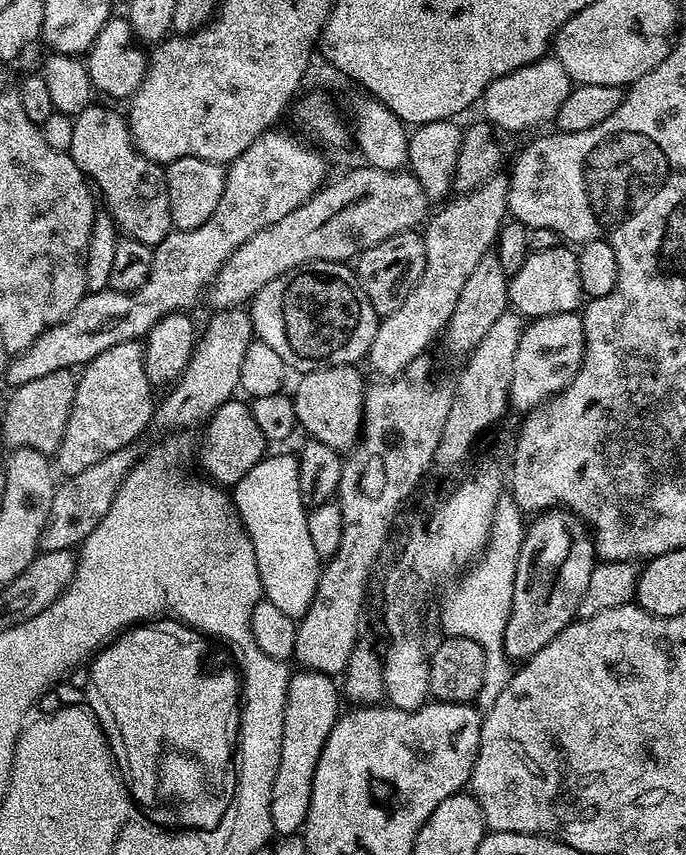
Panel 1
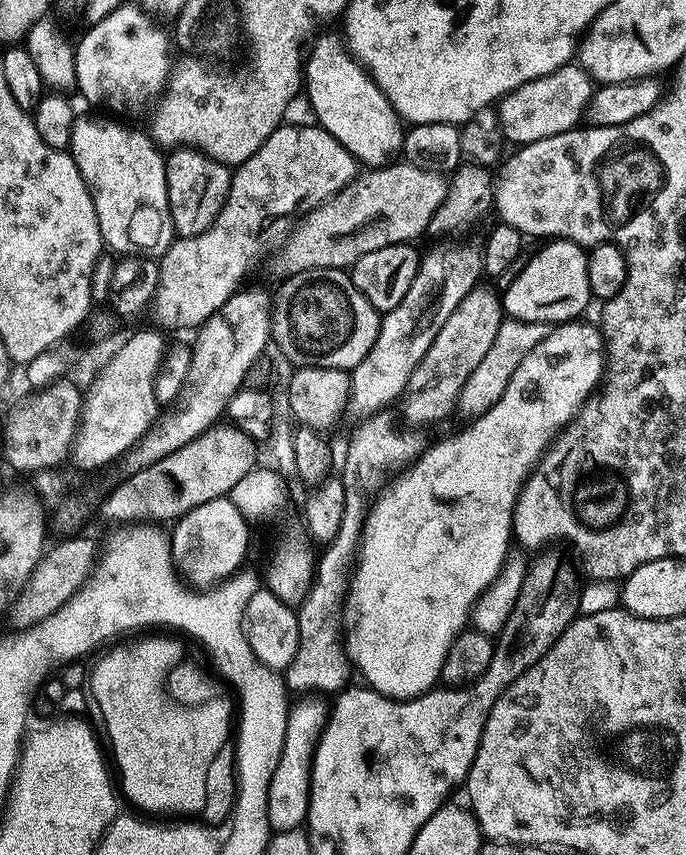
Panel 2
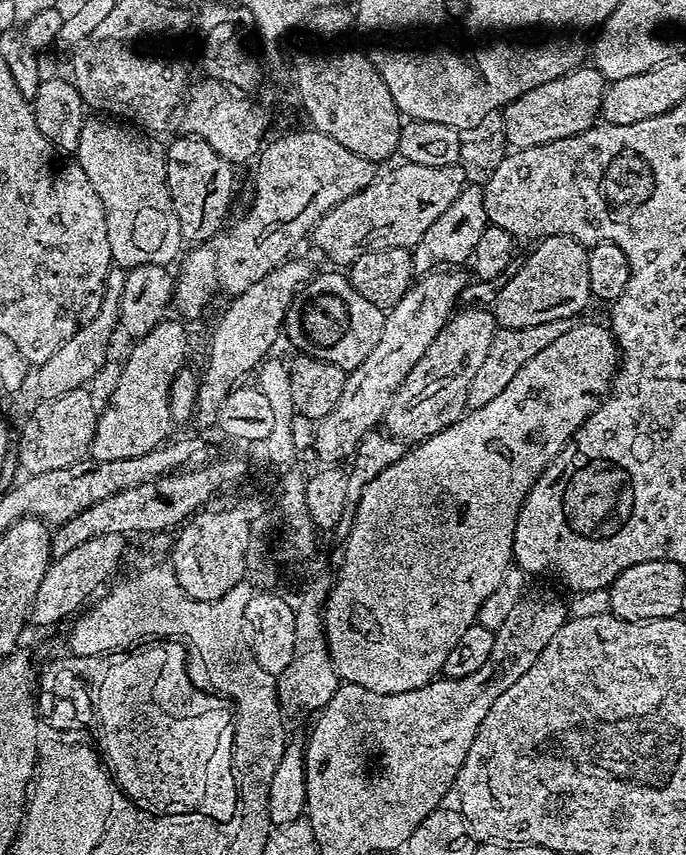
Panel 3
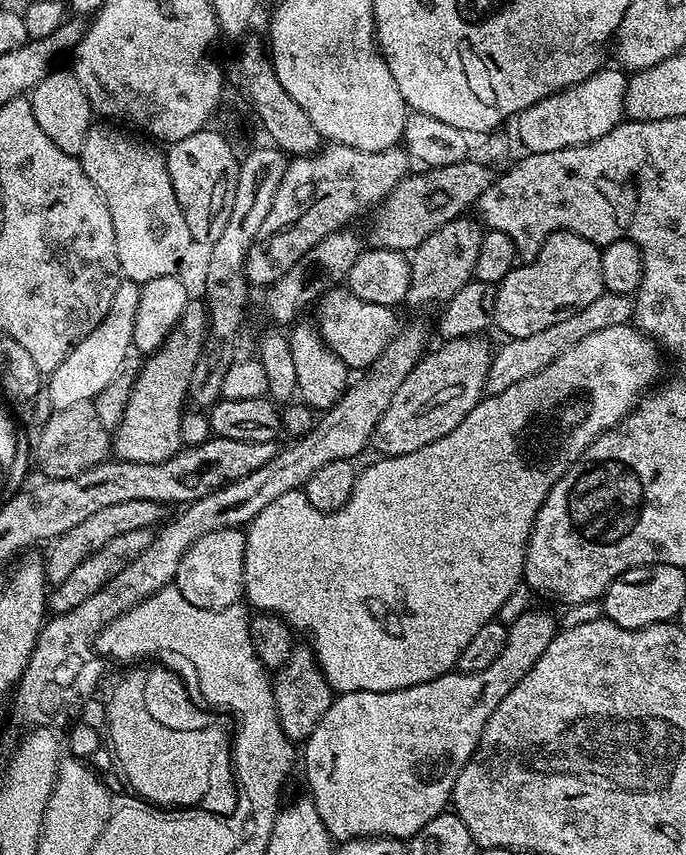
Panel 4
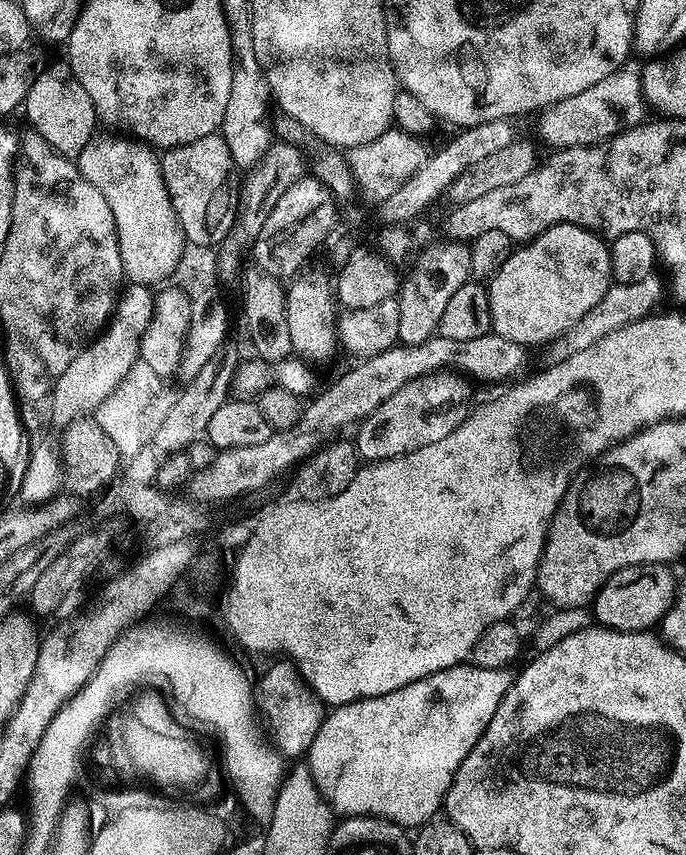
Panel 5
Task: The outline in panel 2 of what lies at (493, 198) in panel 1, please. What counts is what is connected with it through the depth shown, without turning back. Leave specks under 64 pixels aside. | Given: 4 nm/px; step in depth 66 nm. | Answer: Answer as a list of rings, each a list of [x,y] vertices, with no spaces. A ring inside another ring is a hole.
[[[436,246],[421,257],[418,274],[410,284],[410,290],[406,290],[406,298],[402,298],[402,302],[398,302],[394,310],[383,313],[380,333],[374,346],[370,346],[366,358],[362,358],[362,362],[358,362],[358,366],[351,369],[352,393],[348,396],[347,407],[349,413],[353,412],[356,418],[367,418],[387,409],[392,406],[388,404],[395,400],[397,403],[403,397],[408,391],[408,383],[418,362],[422,362],[426,350],[430,350],[434,338],[438,338],[438,330],[442,330],[446,318],[454,314],[454,306],[458,306],[458,302],[462,302],[462,298],[466,298],[466,294],[470,294],[470,290],[477,287],[478,278],[482,276],[481,266],[479,249],[472,246]]]

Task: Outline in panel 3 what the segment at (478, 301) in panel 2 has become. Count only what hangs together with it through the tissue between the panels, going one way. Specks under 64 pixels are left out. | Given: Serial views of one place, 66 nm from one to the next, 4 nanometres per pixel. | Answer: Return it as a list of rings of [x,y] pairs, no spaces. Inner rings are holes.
[[[462,308],[448,319],[442,330],[438,330],[438,338],[430,342],[430,350],[418,358],[418,366],[406,374],[406,382],[402,382],[390,402],[382,424],[388,435],[401,442],[429,440],[451,424],[457,424],[465,415],[470,382],[474,382],[474,376],[486,359],[498,325],[495,311]]]

